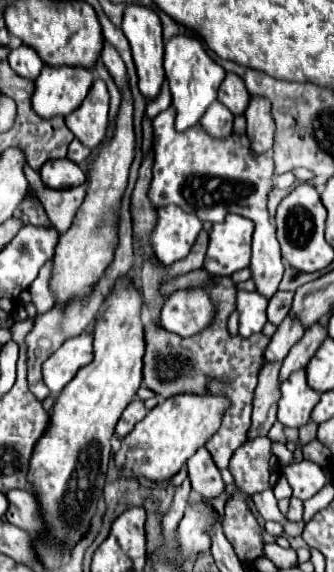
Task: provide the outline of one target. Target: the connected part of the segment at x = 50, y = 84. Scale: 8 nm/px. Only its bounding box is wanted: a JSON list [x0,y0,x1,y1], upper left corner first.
[31,68,93,120]

